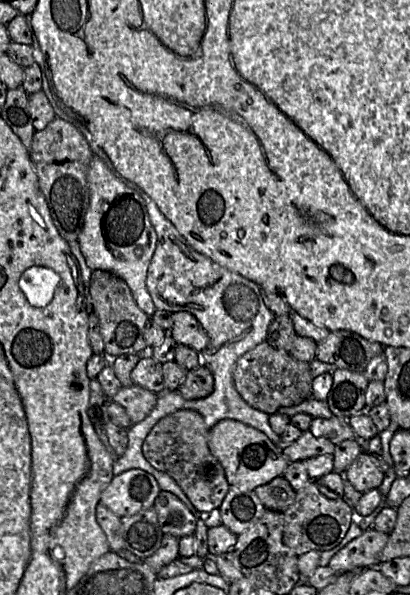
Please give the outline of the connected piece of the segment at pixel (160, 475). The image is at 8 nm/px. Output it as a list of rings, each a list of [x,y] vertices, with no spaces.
[[[142,191],[138,192],[141,198],[145,201],[150,222],[157,235],[156,248],[147,270],[146,288],[156,309],[168,312],[188,312],[197,319],[197,321],[207,332],[209,343],[205,349],[198,353],[200,354],[202,365],[207,367],[213,374],[214,390],[205,398],[193,400],[184,399],[178,393],[178,391],[165,391],[162,394],[158,394],[157,403],[148,416],[141,422],[132,424],[131,427],[127,429],[127,448],[122,456],[115,458],[113,461],[113,477],[130,469],[142,469],[156,479],[161,490],[173,493],[186,505],[186,507],[193,515],[198,517],[199,512],[194,508],[176,481],[168,474],[155,469],[146,461],[142,454],[143,441],[151,431],[152,427],[161,418],[179,410],[194,410],[202,415],[208,428],[213,427],[220,420],[233,419],[261,431],[276,446],[278,446],[280,449],[283,449],[284,443],[281,442],[280,436],[271,429],[268,423],[269,414],[257,410],[247,404],[236,390],[233,381],[233,369],[235,363],[244,353],[266,340],[268,327],[275,315],[265,306],[258,284],[247,278],[244,278],[235,272],[228,270],[225,267],[220,266],[207,256],[193,249],[184,239],[184,237],[177,231],[175,226],[167,218],[165,218],[165,216],[157,207],[156,203],[151,200],[146,193]]]

